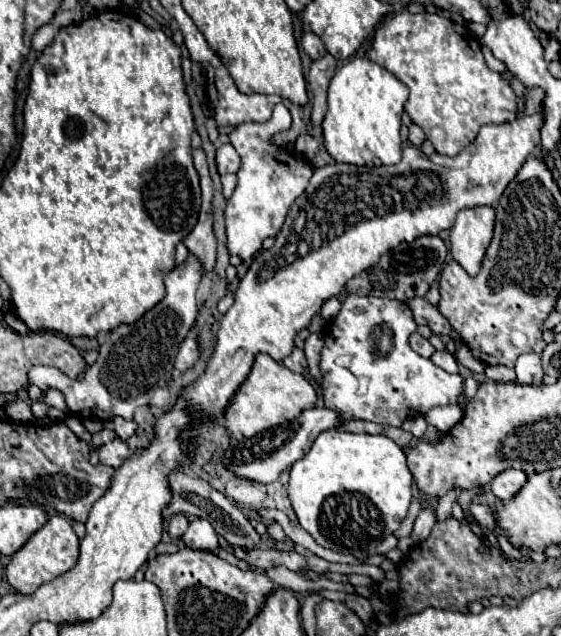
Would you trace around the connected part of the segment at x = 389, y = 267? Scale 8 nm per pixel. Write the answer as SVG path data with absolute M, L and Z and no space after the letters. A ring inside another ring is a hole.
M435 235L419 237L419 239L415 239L413 245L401 243L399 247L381 255L381 271L379 271L379 263L377 263L373 267L365 269L363 273L351 277L347 281L347 293L389 297L389 299L399 299L399 301L409 301L413 297L425 297L431 283L437 279L439 271L445 265L447 251L449 251L447 245Z

